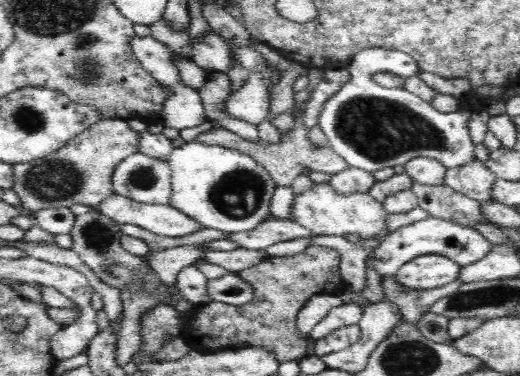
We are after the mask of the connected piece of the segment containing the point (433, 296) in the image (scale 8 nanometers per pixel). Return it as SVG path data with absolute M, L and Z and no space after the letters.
M385 275L382 277L382 289L386 300L394 302L403 318L415 325L420 321L419 317L439 300L442 296L451 294L458 286L455 280L449 284L437 288L412 289L403 287L396 279L396 275Z

